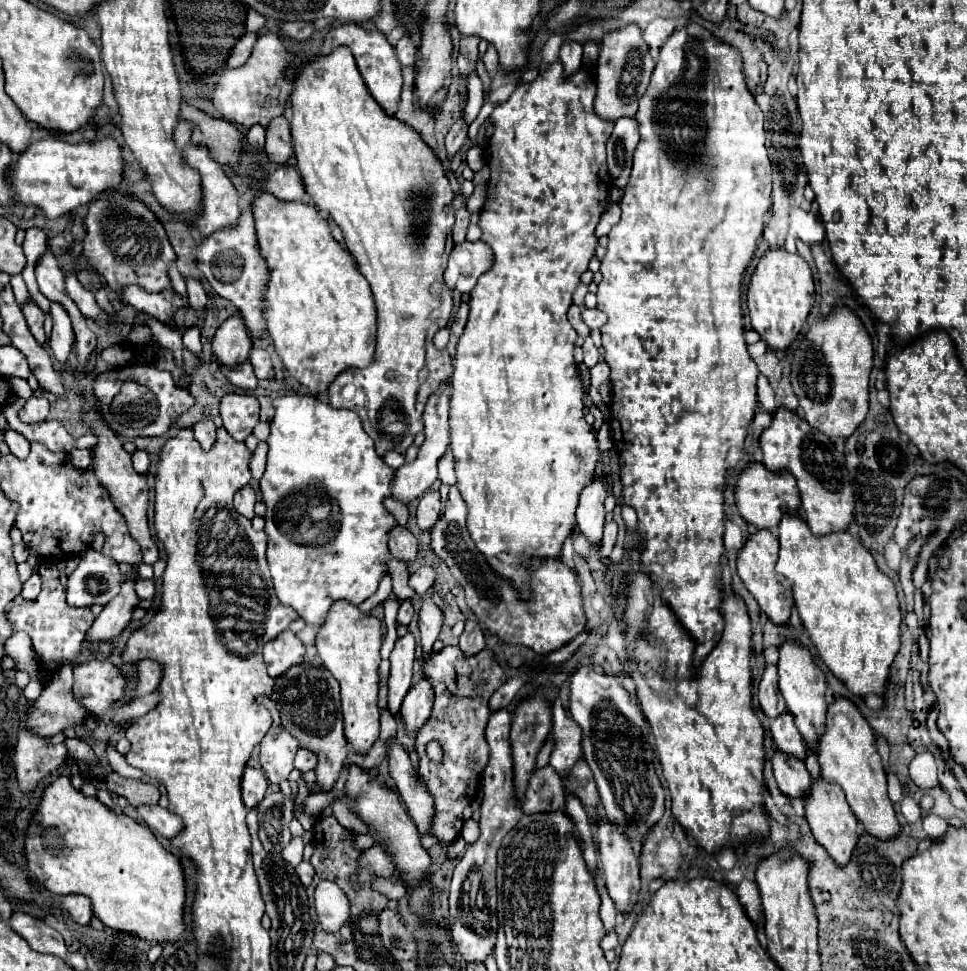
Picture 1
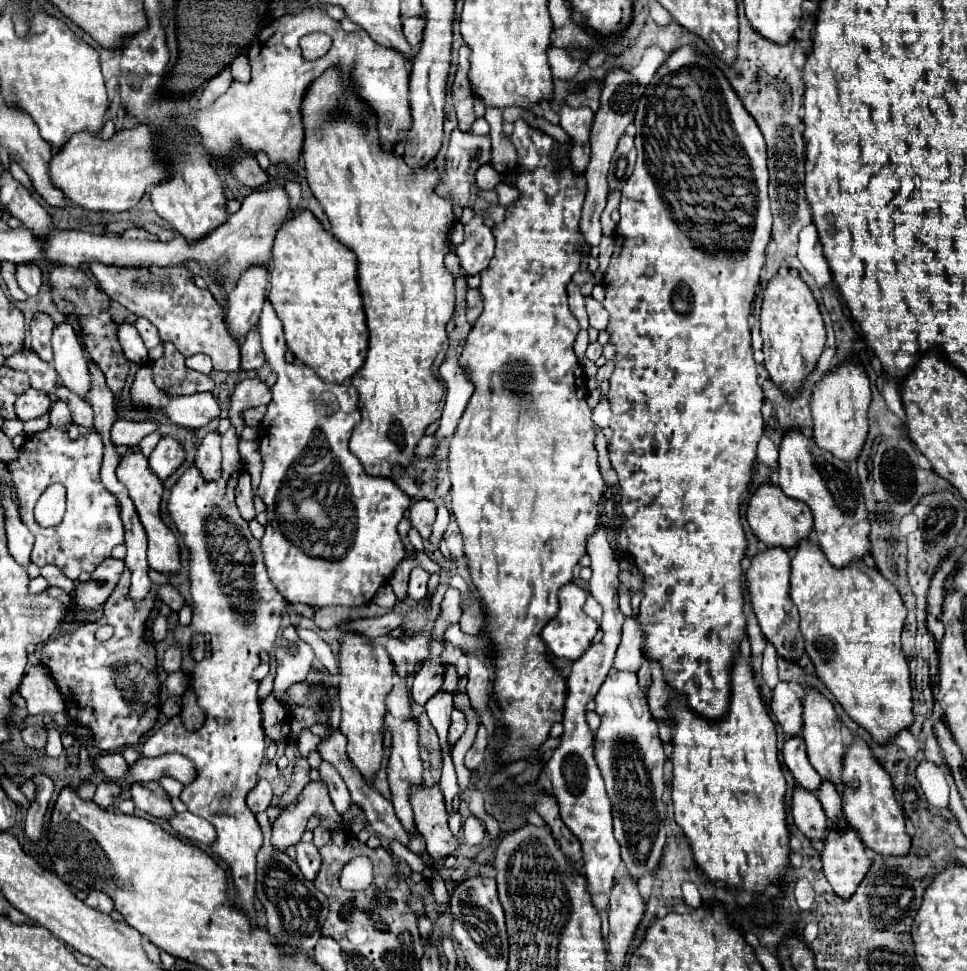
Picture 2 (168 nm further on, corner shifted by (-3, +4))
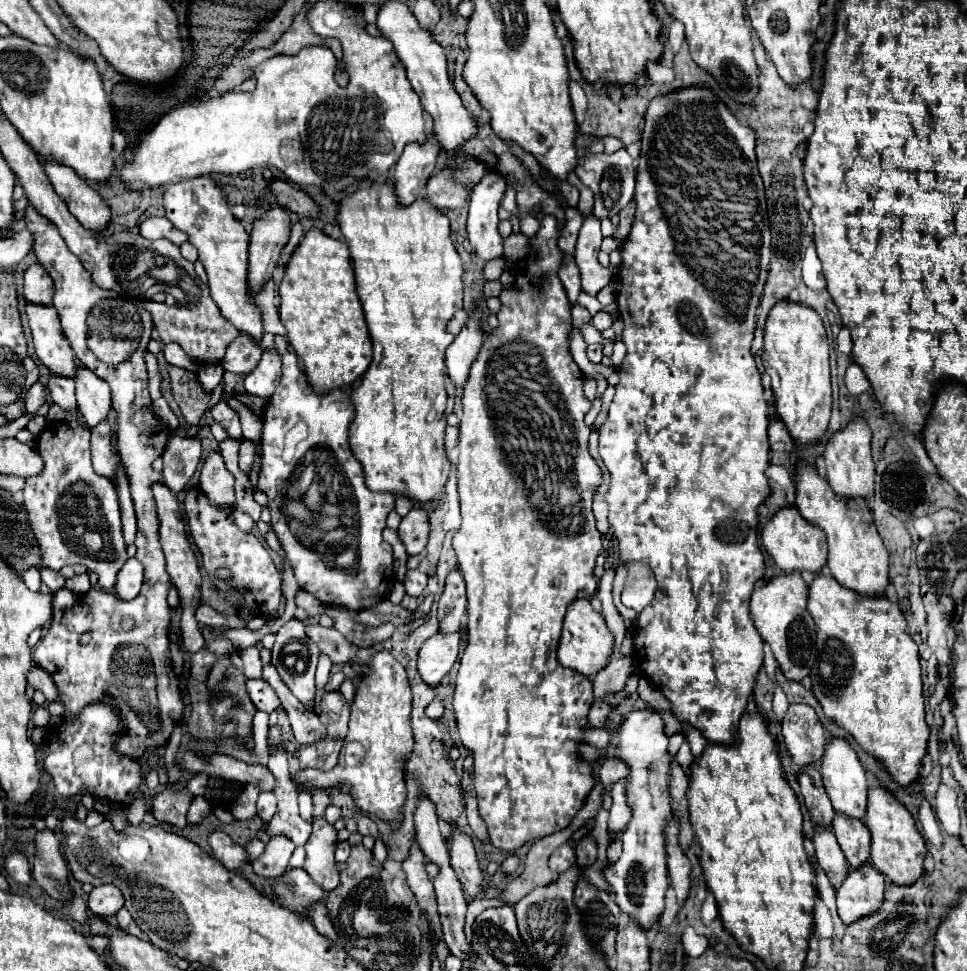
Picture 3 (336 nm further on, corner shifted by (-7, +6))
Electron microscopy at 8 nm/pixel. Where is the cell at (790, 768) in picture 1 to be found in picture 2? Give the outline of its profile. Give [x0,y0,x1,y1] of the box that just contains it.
[791,784,829,842]

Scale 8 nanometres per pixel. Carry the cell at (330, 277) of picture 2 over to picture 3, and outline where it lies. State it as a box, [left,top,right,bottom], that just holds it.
[279,228,373,394]

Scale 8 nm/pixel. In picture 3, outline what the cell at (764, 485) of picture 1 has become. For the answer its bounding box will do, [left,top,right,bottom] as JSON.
[761,508,827,574]

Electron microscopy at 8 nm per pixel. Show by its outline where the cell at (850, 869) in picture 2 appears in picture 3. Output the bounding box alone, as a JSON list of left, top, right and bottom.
[837,864,885,924]

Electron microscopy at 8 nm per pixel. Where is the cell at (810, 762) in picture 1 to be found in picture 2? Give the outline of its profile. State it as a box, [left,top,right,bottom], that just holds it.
[817,780,847,826]

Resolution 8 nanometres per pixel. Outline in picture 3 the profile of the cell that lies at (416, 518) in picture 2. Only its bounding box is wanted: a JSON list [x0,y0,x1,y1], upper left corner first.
[397,508,429,556]

